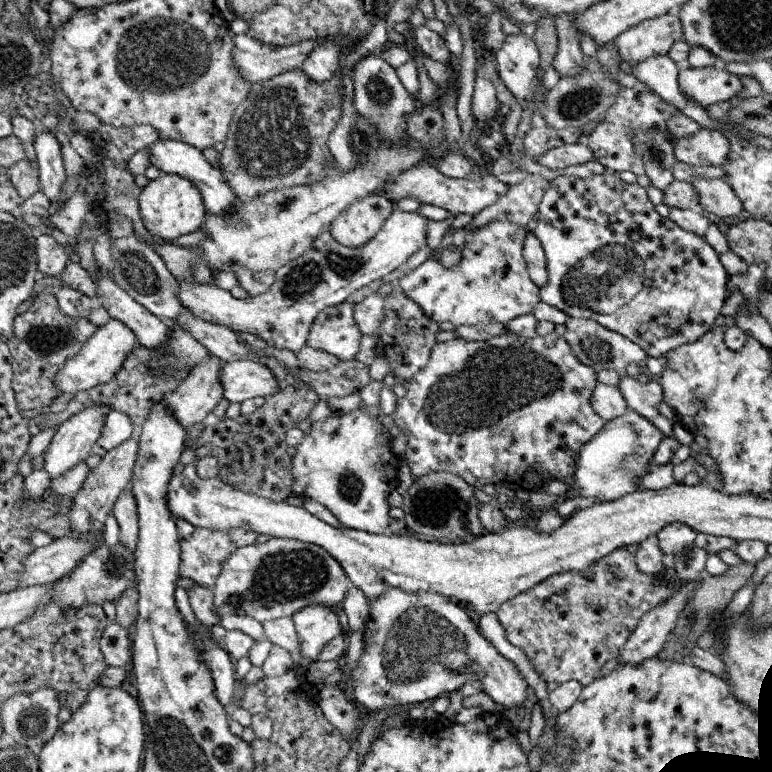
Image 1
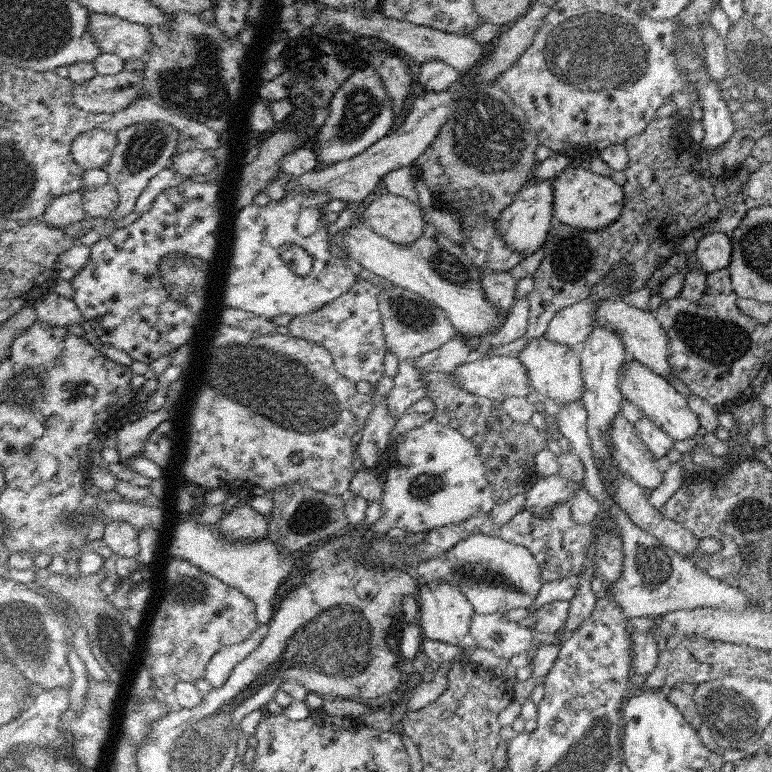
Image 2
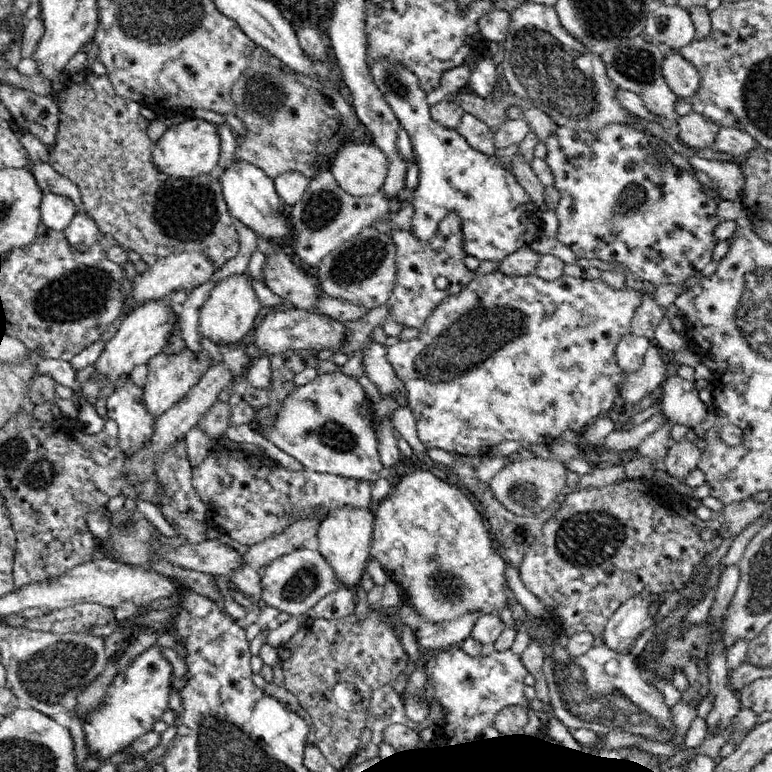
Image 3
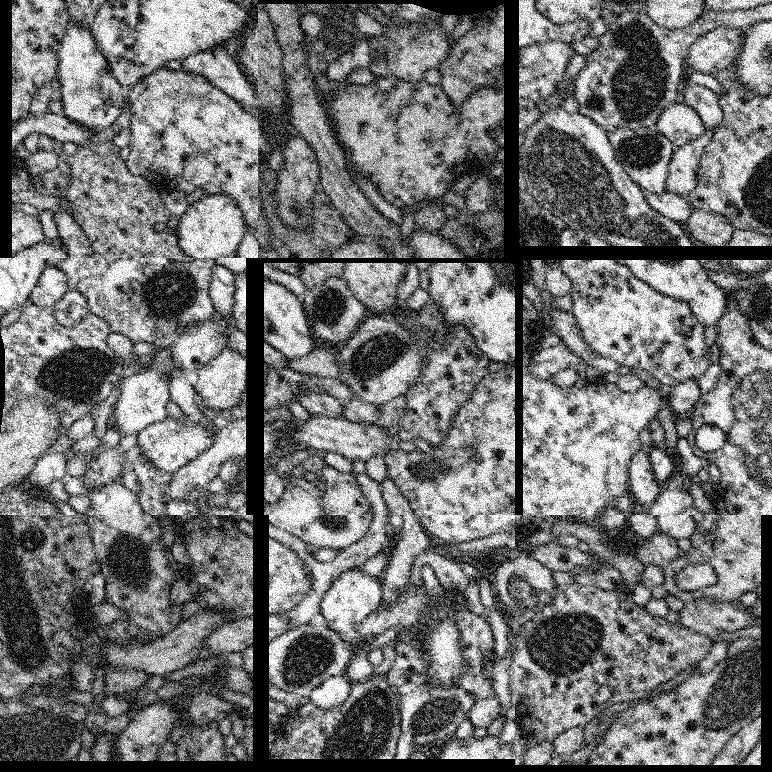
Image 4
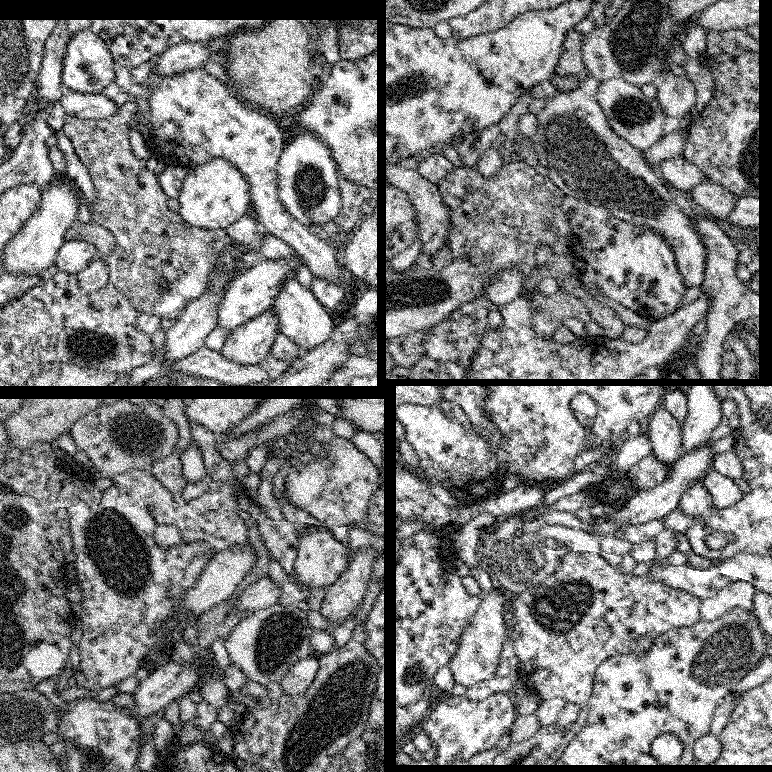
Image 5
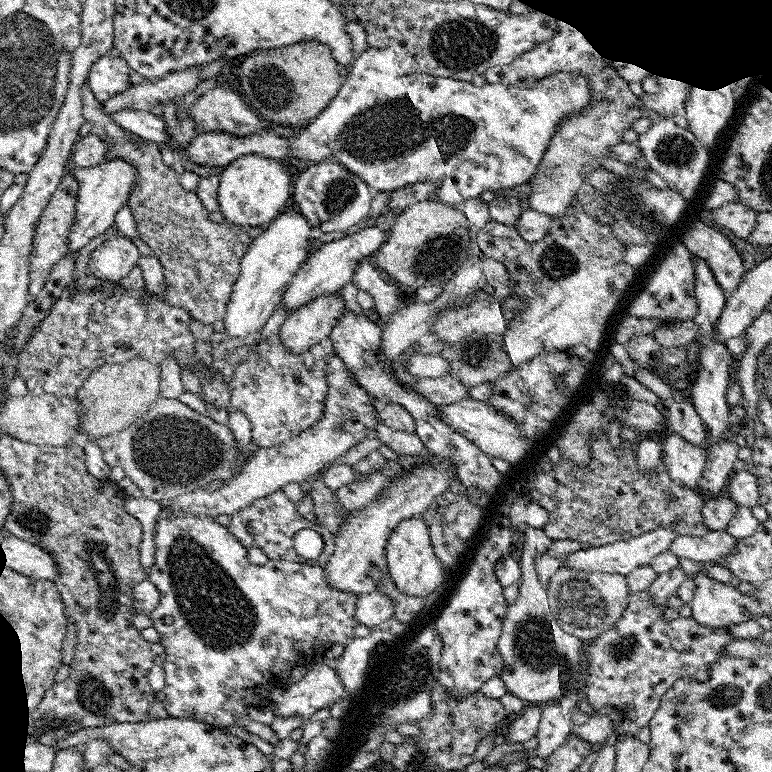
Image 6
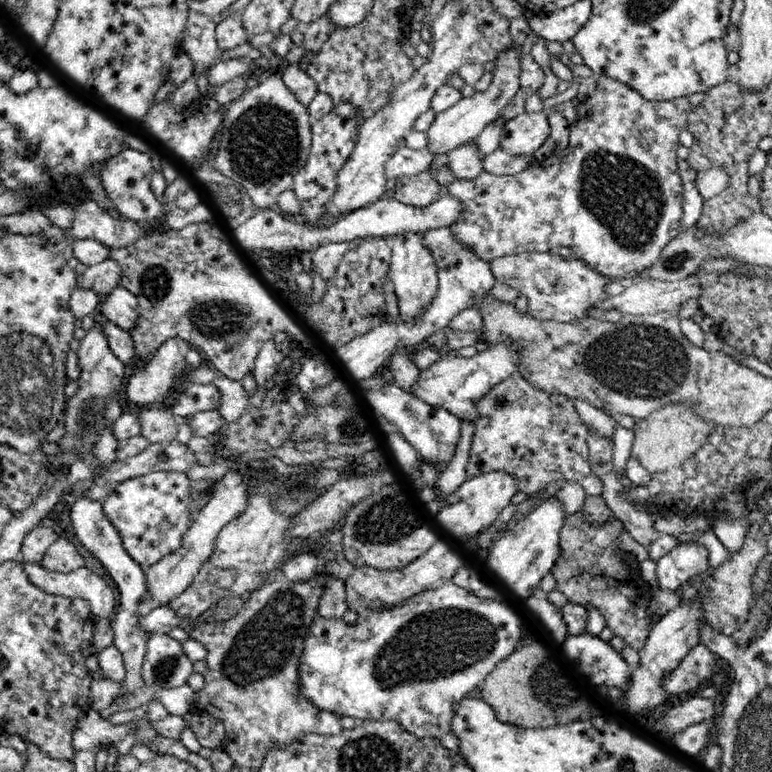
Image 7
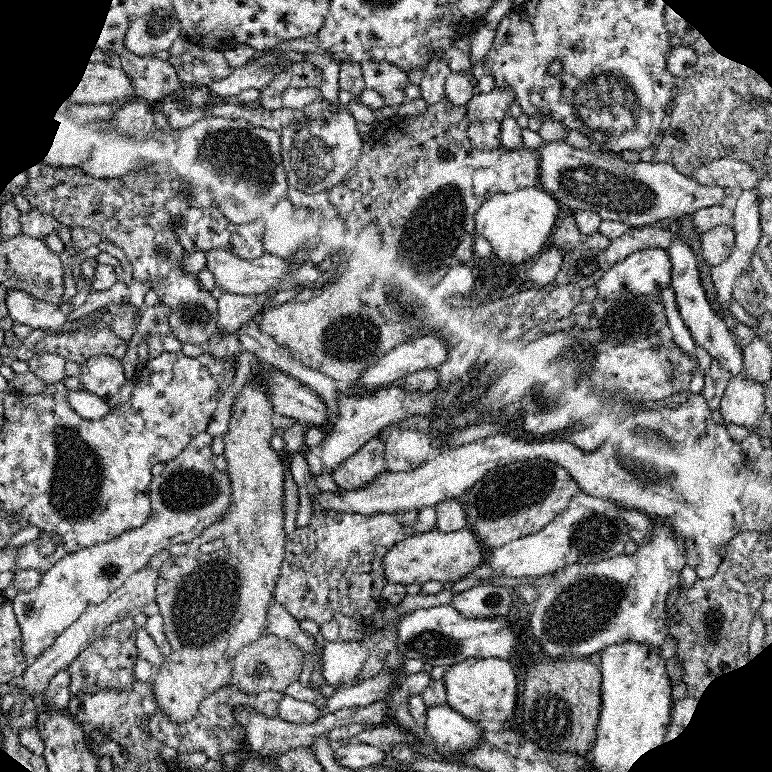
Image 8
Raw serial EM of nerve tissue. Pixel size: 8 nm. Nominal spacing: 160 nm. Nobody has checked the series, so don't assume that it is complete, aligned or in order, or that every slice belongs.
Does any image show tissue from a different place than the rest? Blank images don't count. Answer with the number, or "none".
none

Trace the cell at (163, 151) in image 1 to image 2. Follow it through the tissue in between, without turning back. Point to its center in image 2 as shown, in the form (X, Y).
(526, 225)

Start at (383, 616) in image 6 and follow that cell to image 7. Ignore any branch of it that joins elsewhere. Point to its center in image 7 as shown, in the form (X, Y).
(386, 217)

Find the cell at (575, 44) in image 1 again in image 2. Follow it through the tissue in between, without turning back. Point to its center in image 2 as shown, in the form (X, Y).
(231, 0)

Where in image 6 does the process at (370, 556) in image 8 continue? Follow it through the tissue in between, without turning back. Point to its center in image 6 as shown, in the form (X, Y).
(282, 393)

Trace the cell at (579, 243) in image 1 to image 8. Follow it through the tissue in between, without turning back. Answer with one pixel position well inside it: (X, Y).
(644, 273)

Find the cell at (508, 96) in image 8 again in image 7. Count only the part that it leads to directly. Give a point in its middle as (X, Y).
(103, 278)

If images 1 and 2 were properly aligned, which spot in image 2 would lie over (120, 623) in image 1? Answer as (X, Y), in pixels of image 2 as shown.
(645, 622)

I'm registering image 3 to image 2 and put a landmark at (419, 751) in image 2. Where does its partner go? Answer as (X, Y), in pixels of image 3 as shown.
(371, 699)

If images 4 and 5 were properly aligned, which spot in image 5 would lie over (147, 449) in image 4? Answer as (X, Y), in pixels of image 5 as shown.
(170, 420)

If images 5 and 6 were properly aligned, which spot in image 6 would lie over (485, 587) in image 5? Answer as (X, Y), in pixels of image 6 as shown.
(533, 594)

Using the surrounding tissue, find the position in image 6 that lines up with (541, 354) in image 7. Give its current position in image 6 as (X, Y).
(274, 457)

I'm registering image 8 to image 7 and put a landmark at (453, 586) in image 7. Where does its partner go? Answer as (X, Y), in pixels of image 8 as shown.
(534, 580)

